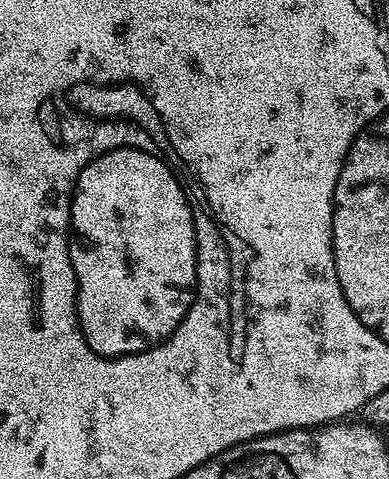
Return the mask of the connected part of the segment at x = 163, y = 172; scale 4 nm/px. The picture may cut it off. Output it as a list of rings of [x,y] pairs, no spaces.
[[[120,151],[107,152],[93,158],[83,167],[77,177],[77,186],[73,189],[73,203],[69,209],[69,255],[73,271],[77,277],[77,321],[81,323],[81,333],[85,342],[95,353],[104,358],[122,358],[125,354],[138,354],[158,346],[179,328],[183,316],[189,311],[195,297],[197,284],[197,237],[193,227],[193,210],[185,197],[181,179],[177,177],[172,166],[164,158],[147,152]]]

